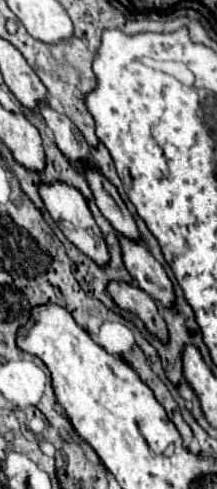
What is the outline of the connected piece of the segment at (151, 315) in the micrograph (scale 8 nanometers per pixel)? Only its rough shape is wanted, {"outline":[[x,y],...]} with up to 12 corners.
{"outline":[[109,283],[121,309],[133,311],[153,335],[165,341],[157,303],[129,283]]}

